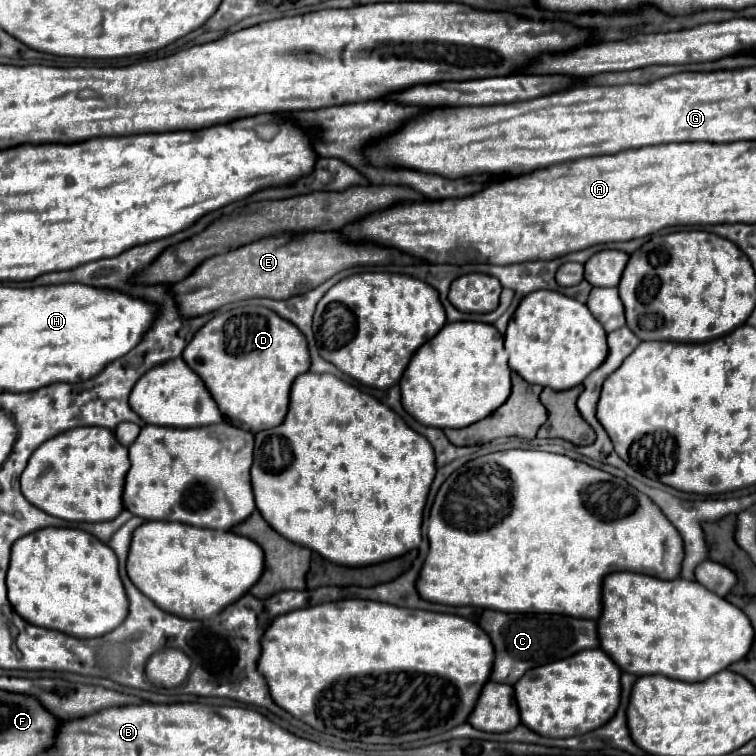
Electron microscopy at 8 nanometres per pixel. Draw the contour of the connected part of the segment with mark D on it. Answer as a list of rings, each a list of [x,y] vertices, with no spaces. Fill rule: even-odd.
[[[236,307],[232,311],[220,313],[212,317],[186,345],[182,359],[198,373],[214,397],[222,417],[226,423],[246,429],[250,433],[258,433],[264,429],[278,427],[288,413],[288,395],[294,379],[310,369],[310,355],[306,337],[290,325],[290,321],[278,317],[274,311],[266,307]]]

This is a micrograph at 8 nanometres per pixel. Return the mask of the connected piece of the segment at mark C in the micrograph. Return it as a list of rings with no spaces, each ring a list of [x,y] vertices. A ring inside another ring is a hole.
[[[484,611],[478,623],[490,635],[496,649],[494,669],[490,675],[490,681],[496,681],[496,683],[514,685],[528,669],[566,659],[582,649],[596,649],[600,645],[596,621],[590,621],[590,619]]]

